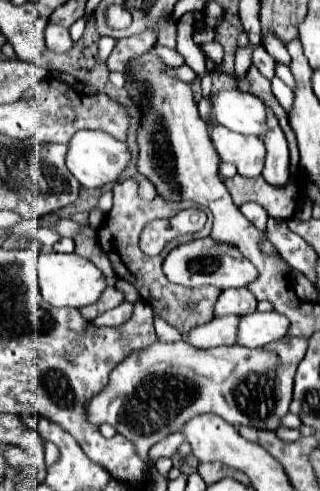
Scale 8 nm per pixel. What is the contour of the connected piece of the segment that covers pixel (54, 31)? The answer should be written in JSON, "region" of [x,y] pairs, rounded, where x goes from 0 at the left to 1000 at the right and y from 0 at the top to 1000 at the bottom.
{"region":[[[159,47],[147,51],[141,79],[147,79],[153,104],[166,104],[166,108],[209,108],[228,96],[228,79],[222,79],[216,63],[197,59],[197,55],[172,55]]]}

